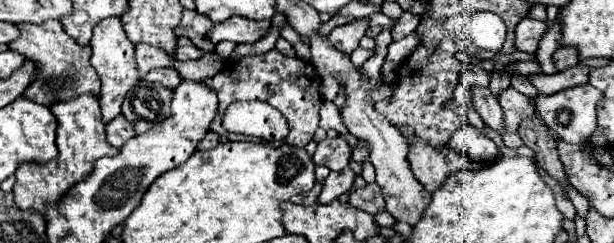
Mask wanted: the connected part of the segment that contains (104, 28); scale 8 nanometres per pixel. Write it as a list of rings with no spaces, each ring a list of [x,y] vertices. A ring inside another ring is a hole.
[[[111,17],[101,21],[93,29],[91,37],[91,65],[97,69],[101,77],[101,115],[103,123],[109,123],[121,113],[121,103],[131,87],[139,83],[139,71],[135,63],[135,45],[125,37],[125,31],[121,29],[121,19]]]

